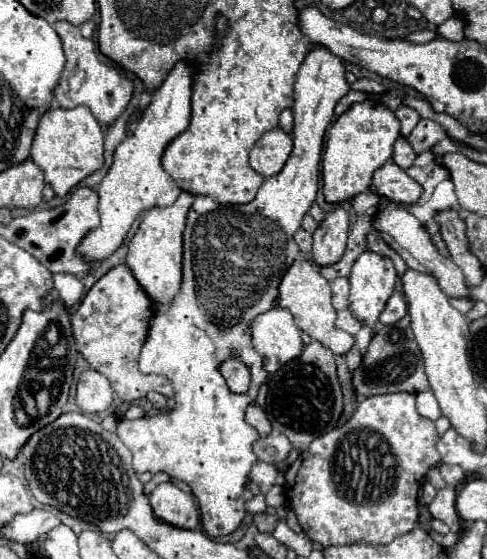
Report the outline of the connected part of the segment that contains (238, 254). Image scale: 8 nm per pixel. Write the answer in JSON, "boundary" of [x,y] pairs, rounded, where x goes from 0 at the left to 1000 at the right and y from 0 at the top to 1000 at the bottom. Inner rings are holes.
{"boundary":[[[661,82],[641,86],[612,125],[604,150],[604,190],[600,190],[604,268],[583,301],[567,315],[546,318],[526,354],[509,365],[468,369],[468,365],[444,365],[427,351],[402,351],[386,379],[374,422],[378,426],[374,519],[341,555],[316,565],[283,644],[292,669],[337,669],[353,683],[361,705],[361,726],[353,737],[292,744],[283,751],[251,748],[242,755],[238,776],[271,809],[275,841],[283,848],[300,841],[312,848],[341,844],[349,855],[382,862],[407,894],[415,916],[415,948],[431,962],[480,952],[501,927],[497,880],[509,862],[513,837],[530,823],[526,812],[517,809],[517,794],[534,784],[526,766],[501,751],[501,741],[505,730],[526,719],[534,691],[550,683],[550,665],[542,665],[538,637],[522,626],[513,608],[513,583],[530,562],[554,555],[567,544],[571,508],[612,454],[612,436],[604,433],[604,419],[616,408],[624,383],[649,358],[665,236],[682,218],[690,182],[715,165],[719,154],[706,140],[706,111]],[[468,640],[489,640],[513,658],[517,687],[509,701],[480,705],[464,691],[464,680],[452,669],[448,655]]]}

